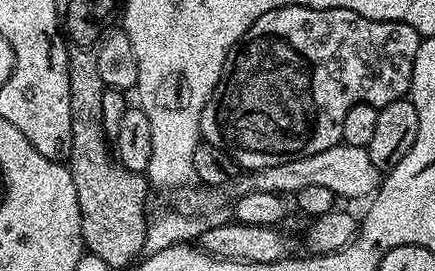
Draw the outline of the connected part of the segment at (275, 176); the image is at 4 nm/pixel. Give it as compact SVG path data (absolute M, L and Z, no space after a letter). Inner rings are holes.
M339 145L326 148L326 152L314 152L301 158L287 158L273 166L261 170L244 172L239 175L239 193L245 194L274 194L277 196L295 196L302 188L330 188L337 198L367 199L380 188L382 172L374 168L374 160L370 160L367 149L362 146Z

